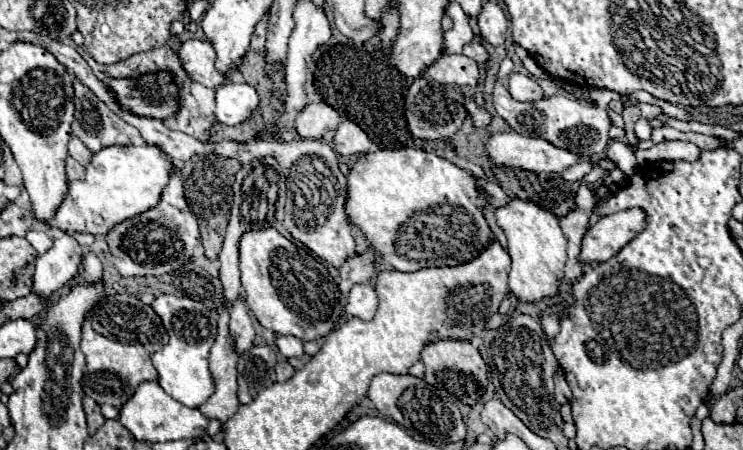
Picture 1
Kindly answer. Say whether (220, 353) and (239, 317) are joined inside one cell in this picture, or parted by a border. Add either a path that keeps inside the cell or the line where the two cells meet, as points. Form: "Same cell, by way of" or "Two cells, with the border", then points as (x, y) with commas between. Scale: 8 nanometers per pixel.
Two cells, with the border (230, 305), (231, 313), (229, 320), (229, 334), (232, 336), (233, 342), (235, 342), (236, 344), (236, 349), (240, 354)

